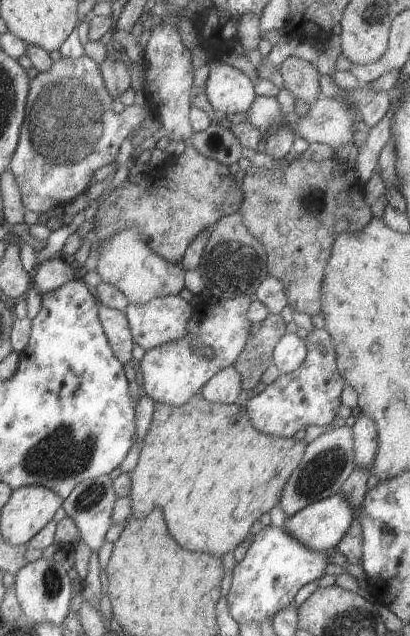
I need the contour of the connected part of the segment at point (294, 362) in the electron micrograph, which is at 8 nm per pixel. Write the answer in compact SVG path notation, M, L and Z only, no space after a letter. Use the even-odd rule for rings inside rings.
M285 333L275 347L273 363L281 373L297 370L307 354L306 342L297 333Z

